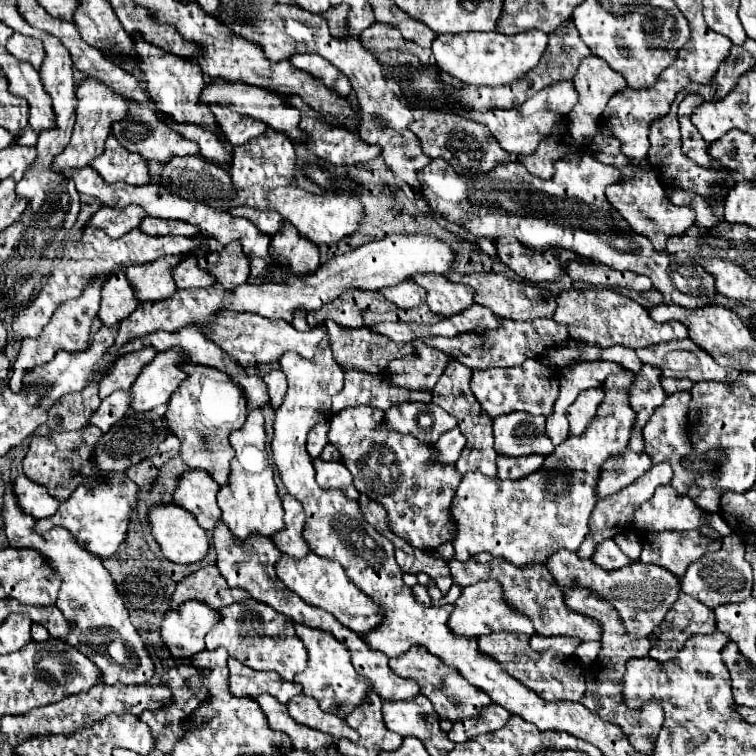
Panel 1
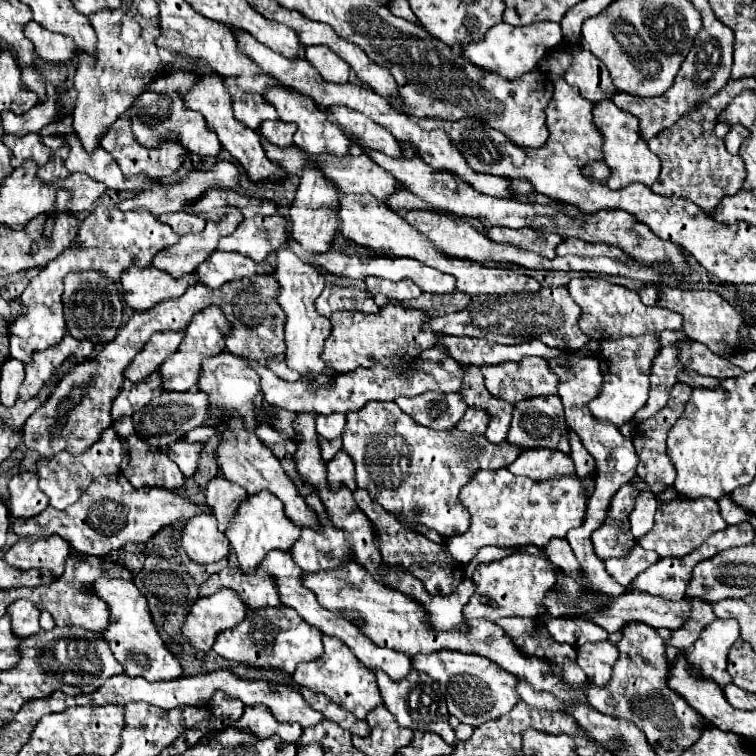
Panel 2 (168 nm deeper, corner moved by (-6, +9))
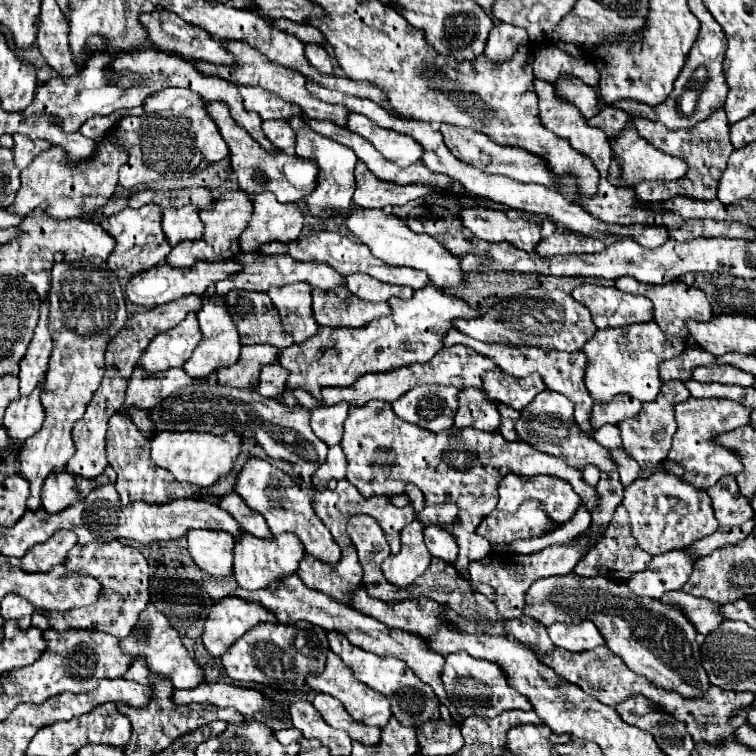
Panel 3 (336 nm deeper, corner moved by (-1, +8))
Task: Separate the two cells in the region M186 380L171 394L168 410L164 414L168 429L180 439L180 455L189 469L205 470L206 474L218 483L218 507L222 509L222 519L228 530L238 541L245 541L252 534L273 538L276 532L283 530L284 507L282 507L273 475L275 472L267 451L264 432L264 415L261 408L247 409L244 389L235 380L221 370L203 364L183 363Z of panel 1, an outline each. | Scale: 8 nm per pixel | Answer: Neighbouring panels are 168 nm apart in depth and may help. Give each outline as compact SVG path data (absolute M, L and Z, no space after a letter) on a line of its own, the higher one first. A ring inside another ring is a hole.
M183 363L181 368L187 373L187 377L184 382L180 383L174 394L171 394L168 401L168 410L164 414L168 429L180 439L182 443L180 455L189 469L205 470L206 474L211 476L219 486L225 486L229 483L231 461L235 456L229 437L231 433L244 426L249 413L244 389L235 380L229 378L226 373L222 373L221 370L212 368L212 366Z
M261 408L249 410L244 426L231 433L229 437L235 456L231 461L229 483L220 487L217 504L222 509L223 522L238 541L245 541L252 534L272 539L276 532L285 527L284 507L274 483L275 472L272 469L270 454L266 449L264 423Z

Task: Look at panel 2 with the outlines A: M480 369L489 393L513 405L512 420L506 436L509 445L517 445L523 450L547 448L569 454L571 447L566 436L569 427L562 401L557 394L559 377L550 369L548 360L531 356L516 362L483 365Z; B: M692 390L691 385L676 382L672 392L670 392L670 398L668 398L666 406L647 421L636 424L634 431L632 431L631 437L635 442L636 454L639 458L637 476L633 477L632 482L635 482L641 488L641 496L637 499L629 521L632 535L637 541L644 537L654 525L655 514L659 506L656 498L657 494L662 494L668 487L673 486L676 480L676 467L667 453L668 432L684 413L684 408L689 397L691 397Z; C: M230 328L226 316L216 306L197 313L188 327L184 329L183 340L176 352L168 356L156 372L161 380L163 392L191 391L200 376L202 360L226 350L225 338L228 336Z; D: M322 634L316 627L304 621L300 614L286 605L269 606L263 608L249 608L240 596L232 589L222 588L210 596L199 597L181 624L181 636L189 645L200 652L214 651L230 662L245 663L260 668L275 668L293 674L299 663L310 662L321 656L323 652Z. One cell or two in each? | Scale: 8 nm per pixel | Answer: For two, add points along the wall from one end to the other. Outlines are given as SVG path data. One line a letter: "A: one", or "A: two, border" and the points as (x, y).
A: two, border (557, 394), (530, 397), (519, 400), (513, 405)
B: two, border (637, 476), (641, 478), (655, 496)
C: one
D: two, border (248, 607), (239, 622), (230, 628), (224, 629), (215, 637), (212, 649)

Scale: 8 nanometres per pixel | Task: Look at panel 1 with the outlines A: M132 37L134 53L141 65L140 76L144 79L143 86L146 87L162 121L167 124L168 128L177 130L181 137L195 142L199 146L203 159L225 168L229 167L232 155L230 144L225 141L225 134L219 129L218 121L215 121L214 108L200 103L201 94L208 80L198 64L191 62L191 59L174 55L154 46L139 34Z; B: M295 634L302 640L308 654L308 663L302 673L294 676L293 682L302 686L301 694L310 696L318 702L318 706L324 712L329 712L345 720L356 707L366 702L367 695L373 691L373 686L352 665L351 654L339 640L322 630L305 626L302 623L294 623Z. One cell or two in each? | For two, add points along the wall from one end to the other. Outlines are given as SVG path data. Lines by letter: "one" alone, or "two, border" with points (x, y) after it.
A: two, border (160, 114), (162, 112), (167, 114), (180, 123), (191, 123), (210, 129), (224, 141)
B: one

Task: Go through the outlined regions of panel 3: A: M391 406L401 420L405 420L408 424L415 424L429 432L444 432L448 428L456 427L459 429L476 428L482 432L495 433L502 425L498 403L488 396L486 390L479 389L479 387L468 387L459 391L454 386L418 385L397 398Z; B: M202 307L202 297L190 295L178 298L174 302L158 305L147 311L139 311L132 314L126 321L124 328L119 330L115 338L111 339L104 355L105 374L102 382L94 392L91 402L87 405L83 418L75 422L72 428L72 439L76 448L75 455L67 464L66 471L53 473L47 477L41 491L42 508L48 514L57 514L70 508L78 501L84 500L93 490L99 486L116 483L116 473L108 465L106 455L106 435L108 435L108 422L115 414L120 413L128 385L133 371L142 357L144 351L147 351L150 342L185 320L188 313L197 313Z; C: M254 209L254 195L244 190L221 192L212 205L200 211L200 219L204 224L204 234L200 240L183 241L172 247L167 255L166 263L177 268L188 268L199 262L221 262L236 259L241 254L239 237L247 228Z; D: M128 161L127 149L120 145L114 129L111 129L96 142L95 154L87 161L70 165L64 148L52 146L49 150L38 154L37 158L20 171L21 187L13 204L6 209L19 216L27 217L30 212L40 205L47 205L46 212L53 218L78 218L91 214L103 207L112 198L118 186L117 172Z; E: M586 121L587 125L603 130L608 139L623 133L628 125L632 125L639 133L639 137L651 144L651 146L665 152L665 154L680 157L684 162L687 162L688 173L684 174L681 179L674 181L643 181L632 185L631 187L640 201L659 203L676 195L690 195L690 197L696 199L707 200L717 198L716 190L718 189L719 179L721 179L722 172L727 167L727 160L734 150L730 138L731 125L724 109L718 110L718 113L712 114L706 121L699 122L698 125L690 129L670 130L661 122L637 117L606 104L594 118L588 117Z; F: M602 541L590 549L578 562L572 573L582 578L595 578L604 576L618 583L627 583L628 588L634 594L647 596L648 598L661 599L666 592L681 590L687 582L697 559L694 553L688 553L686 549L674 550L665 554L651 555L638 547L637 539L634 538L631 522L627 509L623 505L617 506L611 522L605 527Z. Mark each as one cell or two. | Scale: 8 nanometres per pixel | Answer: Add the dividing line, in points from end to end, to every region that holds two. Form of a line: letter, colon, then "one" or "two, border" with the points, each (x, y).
A: two, border (460, 391), (456, 395), (457, 407), (453, 416), (454, 426)
B: two, border (108, 465), (92, 480), (65, 471)
C: one
D: one
E: one
F: two, border (654, 555), (646, 569), (635, 573), (625, 582)

